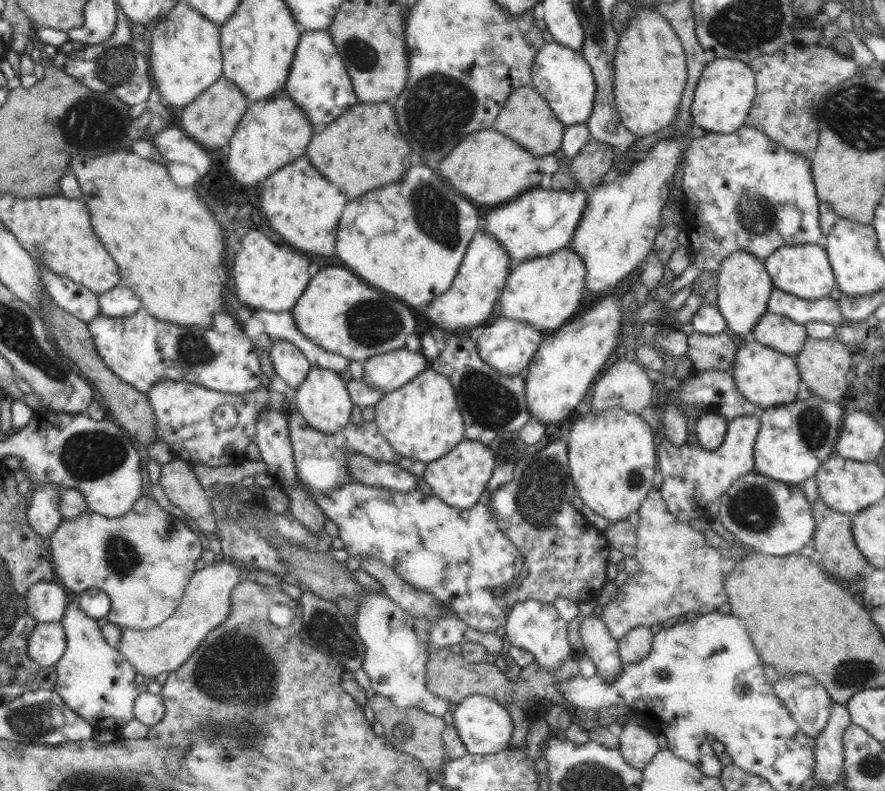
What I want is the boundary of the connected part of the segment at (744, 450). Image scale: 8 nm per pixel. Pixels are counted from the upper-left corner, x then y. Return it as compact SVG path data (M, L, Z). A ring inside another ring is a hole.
M739 416L731 421L727 421L727 431L725 432L725 437L723 443L717 448L716 451L708 451L705 448L701 447L701 444L698 442L696 444L690 443L690 441L686 441L683 445L675 445L672 444L668 439L660 439L658 441L658 445L656 445L656 456L658 462L658 468L660 468L660 472L662 473L663 480L659 489L659 493L661 497L664 499L665 505L667 509L672 513L672 516L675 516L678 520L683 520L688 523L691 517L696 514L704 519L708 519L708 523L711 523L711 520L716 519L718 516L721 497L725 494L725 492L732 486L732 483L736 482L736 479L740 479L743 476L746 476L750 472L754 472L754 445L755 440L759 431L759 417L758 416Z

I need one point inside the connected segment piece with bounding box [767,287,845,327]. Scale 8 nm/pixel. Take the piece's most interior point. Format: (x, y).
(801, 311)

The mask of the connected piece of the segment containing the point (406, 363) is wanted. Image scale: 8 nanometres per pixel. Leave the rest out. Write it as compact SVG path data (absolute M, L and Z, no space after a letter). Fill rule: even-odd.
M406 348L367 358L362 363L362 382L384 393L404 386L430 368L429 360L420 351L411 352Z

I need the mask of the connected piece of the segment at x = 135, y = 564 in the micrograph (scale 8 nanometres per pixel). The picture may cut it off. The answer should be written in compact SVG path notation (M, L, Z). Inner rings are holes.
M144 495L124 516L118 518L102 516L89 508L74 520L64 518L48 540L51 541L55 581L76 596L87 589L102 590L111 603L106 617L109 623L122 629L139 631L163 624L176 612L190 577L196 572L196 561L200 560L206 548L202 537L192 525L164 511L152 497Z

